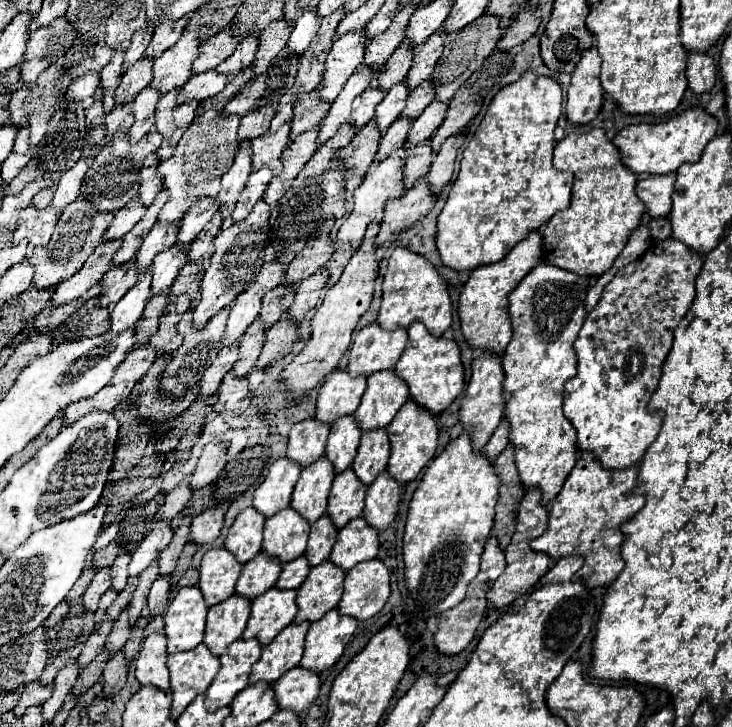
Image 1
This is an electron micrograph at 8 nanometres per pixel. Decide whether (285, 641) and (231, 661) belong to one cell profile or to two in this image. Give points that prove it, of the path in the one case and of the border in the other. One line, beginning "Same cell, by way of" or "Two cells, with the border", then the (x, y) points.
Two cells, with the border (249, 684), (249, 677), (251, 674), (252, 666), (260, 659), (262, 647)

